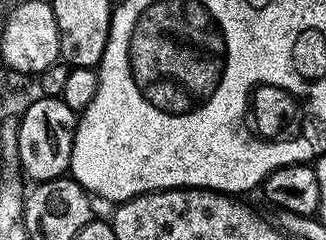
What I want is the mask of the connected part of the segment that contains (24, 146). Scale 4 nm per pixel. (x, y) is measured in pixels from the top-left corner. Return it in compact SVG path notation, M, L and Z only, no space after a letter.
M63 97L35 99L29 102L26 113L20 119L18 129L19 170L24 170L37 184L49 182L69 174L76 140L78 112L66 105Z

